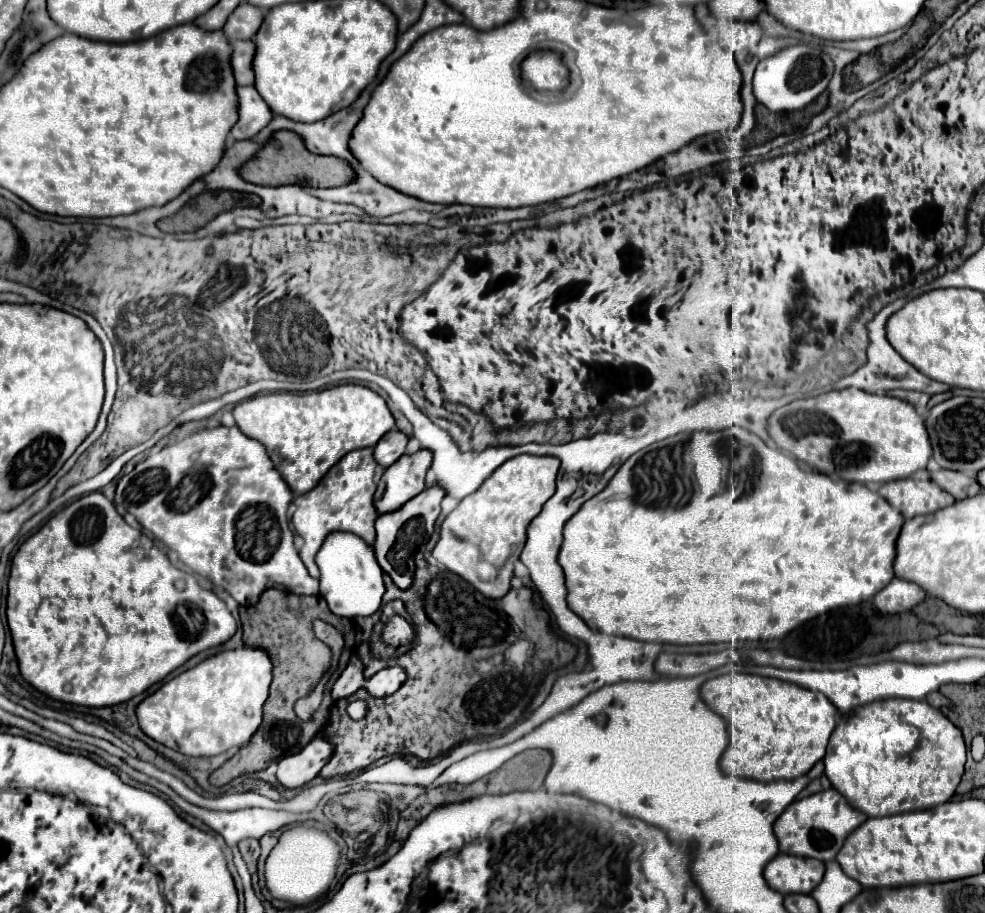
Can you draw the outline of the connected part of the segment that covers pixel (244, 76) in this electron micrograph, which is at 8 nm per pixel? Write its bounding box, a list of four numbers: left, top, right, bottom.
[232,40,254,86]

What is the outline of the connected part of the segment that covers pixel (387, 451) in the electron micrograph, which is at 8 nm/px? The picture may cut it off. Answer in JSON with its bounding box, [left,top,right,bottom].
[374,430,408,468]

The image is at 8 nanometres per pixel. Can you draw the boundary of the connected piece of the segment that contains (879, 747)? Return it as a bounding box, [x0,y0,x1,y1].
[824,698,966,816]

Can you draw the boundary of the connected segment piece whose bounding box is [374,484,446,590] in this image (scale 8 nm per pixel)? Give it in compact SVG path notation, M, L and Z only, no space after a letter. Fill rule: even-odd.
M434 484L426 490L422 490L418 496L410 498L402 508L380 514L376 520L376 542L374 542L374 552L380 562L380 568L394 580L398 588L408 588L412 584L414 576L414 554L418 548L432 536L434 532L434 522L440 516L440 502L446 496L444 488L440 484Z

